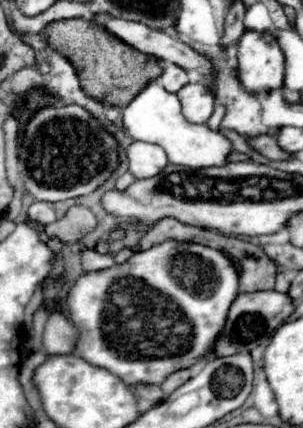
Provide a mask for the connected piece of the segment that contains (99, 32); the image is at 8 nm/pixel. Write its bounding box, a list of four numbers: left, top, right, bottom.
[42,19,162,109]

